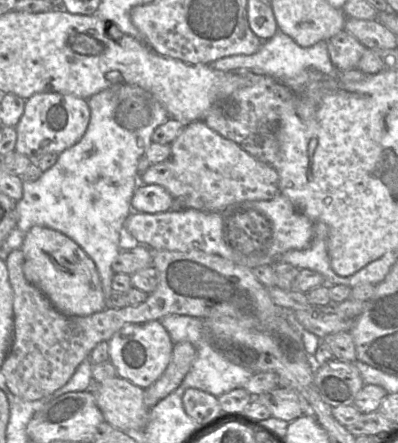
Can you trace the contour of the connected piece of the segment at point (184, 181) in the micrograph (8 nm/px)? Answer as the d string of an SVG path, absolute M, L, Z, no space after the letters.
M203 120L184 125L170 147L170 157L164 162L151 165L140 177L139 185L160 185L174 199L183 199L187 209L221 212L243 202L271 200L279 194L279 175L271 165L257 160L237 143L212 130Z

